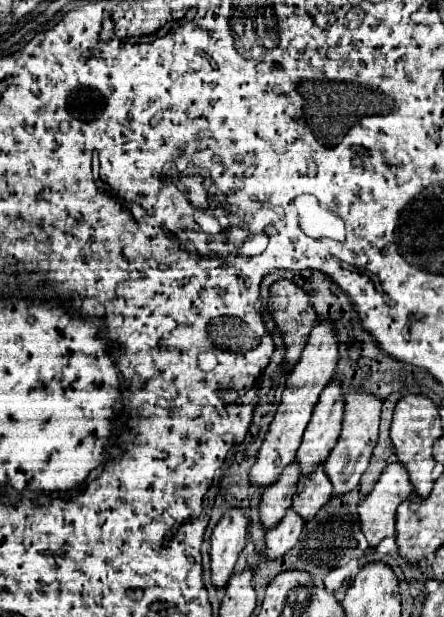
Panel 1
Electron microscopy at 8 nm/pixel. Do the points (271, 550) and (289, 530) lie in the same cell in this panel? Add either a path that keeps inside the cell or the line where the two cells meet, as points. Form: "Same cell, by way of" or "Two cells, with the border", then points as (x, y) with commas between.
Same cell, by way of (274, 538)

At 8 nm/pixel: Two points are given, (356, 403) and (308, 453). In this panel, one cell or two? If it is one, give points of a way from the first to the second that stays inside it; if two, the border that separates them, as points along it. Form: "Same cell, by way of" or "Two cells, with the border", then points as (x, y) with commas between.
Two cells, with the border (325, 461), (329, 457), (330, 451), (333, 450), (335, 444), (337, 443), (337, 440), (339, 439), (339, 436), (341, 435), (346, 406), (344, 395)

